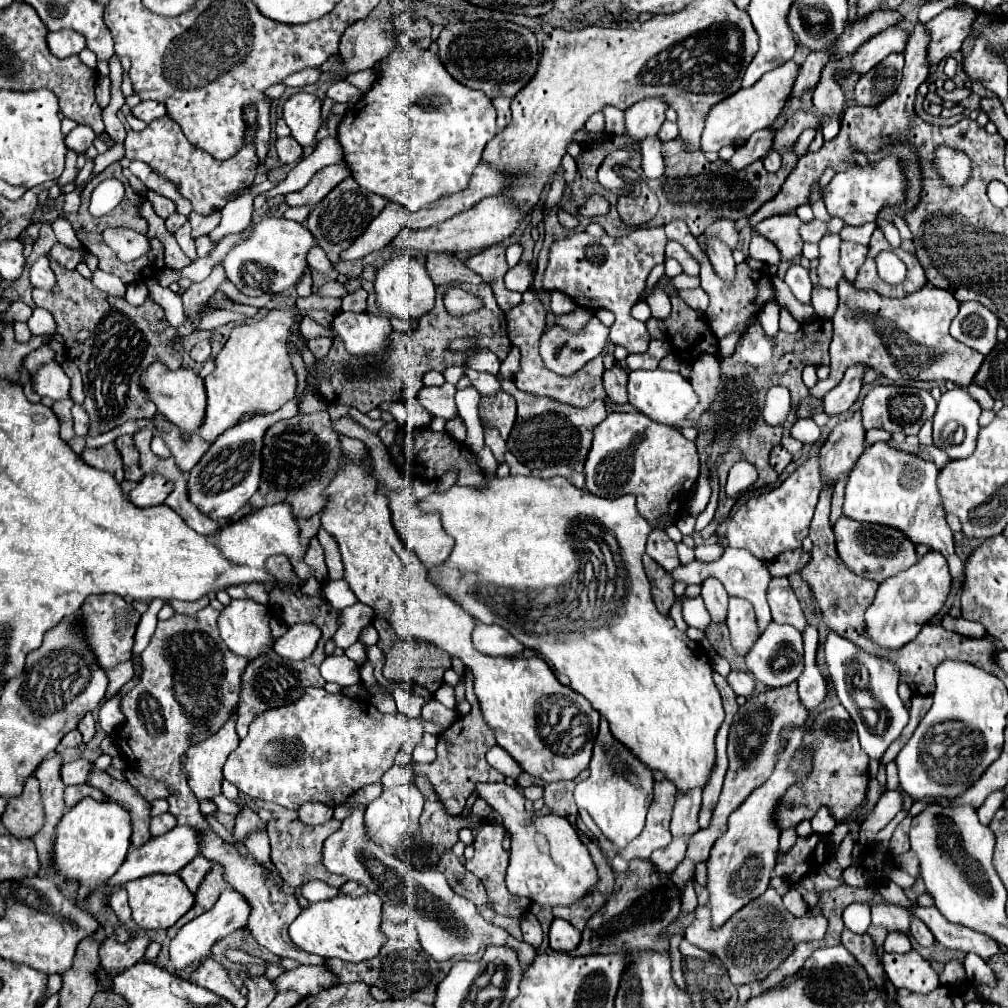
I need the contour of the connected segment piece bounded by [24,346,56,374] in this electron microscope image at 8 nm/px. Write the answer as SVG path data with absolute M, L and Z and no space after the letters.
M40 346L36 348L34 352L30 352L26 358L24 358L24 368L32 374L32 368L38 368L42 366L44 362L50 362L56 358L56 352L50 348L50 346Z

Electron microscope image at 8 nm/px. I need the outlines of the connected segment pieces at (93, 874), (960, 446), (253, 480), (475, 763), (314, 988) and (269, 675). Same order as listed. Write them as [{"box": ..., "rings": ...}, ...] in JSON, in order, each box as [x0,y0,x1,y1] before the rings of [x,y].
[{"box":[52,798,130,902],"rings":[[[84,798],[80,804],[70,808],[56,826],[52,868],[66,882],[78,884],[76,902],[84,902],[92,892],[106,888],[108,880],[122,866],[130,850],[130,816],[126,808],[116,802],[96,802]]]},{"box":[934,388,980,460],"rings":[[[962,388],[942,394],[934,414],[934,446],[944,450],[952,460],[966,458],[976,448],[980,404]]]},{"box":[188,354,308,520],"rings":[[[298,354],[292,358],[294,368],[298,372],[298,388],[296,388],[296,398],[286,402],[278,412],[274,414],[260,414],[254,416],[246,422],[240,422],[226,432],[222,432],[216,442],[208,448],[208,452],[202,456],[202,460],[190,470],[188,478],[188,496],[192,504],[196,504],[202,512],[206,512],[214,520],[230,520],[238,510],[242,510],[250,498],[258,492],[258,484],[262,482],[262,448],[264,448],[264,436],[266,428],[270,424],[280,422],[282,418],[292,418],[298,414],[298,394],[308,388],[306,384],[306,370],[302,358]]]},{"box":[414,674,504,816],"rings":[[[472,674],[464,676],[464,688],[466,688],[466,700],[472,704],[472,710],[468,716],[462,716],[456,719],[452,725],[452,729],[444,730],[438,736],[438,746],[436,746],[436,760],[432,764],[416,764],[414,766],[414,774],[426,776],[430,780],[430,784],[434,786],[434,792],[438,796],[438,800],[444,804],[446,812],[450,812],[452,816],[460,816],[464,810],[464,804],[468,800],[468,796],[474,790],[476,782],[504,782],[504,774],[494,770],[488,762],[486,762],[486,752],[496,746],[494,734],[490,732],[490,728],[486,726],[478,700],[472,692]]]},{"box":[272,966,336,996],"rings":[[[298,966],[296,970],[282,972],[276,980],[272,980],[276,992],[294,990],[302,996],[316,994],[324,988],[330,988],[336,984],[336,976],[328,972],[328,968],[322,966]]]},{"box":[236,644,326,738],"rings":[[[320,644],[320,646],[316,646],[316,652],[310,658],[300,660],[300,662],[282,660],[276,652],[270,652],[262,658],[252,660],[242,674],[242,692],[240,692],[240,702],[236,708],[236,714],[238,714],[236,732],[238,732],[238,736],[240,738],[246,736],[246,730],[258,712],[278,708],[278,706],[290,704],[292,700],[298,700],[302,696],[304,688],[308,688],[308,686],[322,686],[322,676],[320,676],[318,668],[320,668],[324,658],[326,658],[324,656],[324,644]]]}]

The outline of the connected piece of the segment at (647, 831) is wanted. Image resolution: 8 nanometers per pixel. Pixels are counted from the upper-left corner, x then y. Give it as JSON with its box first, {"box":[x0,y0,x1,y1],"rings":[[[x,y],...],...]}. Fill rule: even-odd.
{"box":[620,780,674,860],"rings":[[[660,780],[654,784],[654,802],[650,804],[646,826],[636,840],[632,840],[620,854],[626,860],[648,858],[654,850],[670,844],[670,814],[674,806],[674,784],[670,780]]]}

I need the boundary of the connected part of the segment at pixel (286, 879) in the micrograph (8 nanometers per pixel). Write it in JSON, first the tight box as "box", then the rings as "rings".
{"box":[262,806,346,888],"rings":[[[262,806],[270,812],[274,812],[276,820],[268,824],[268,834],[270,834],[270,846],[272,846],[272,862],[274,866],[278,868],[280,872],[280,878],[284,884],[292,886],[292,888],[300,888],[302,884],[306,882],[312,882],[312,880],[322,880],[326,882],[328,886],[334,886],[334,888],[340,888],[346,878],[338,876],[338,874],[330,874],[324,866],[322,866],[322,842],[337,831],[341,826],[341,821],[331,818],[327,822],[320,824],[320,826],[308,826],[308,824],[302,824],[300,818],[298,818],[298,812],[292,812],[292,810],[286,810],[282,806]]]}

